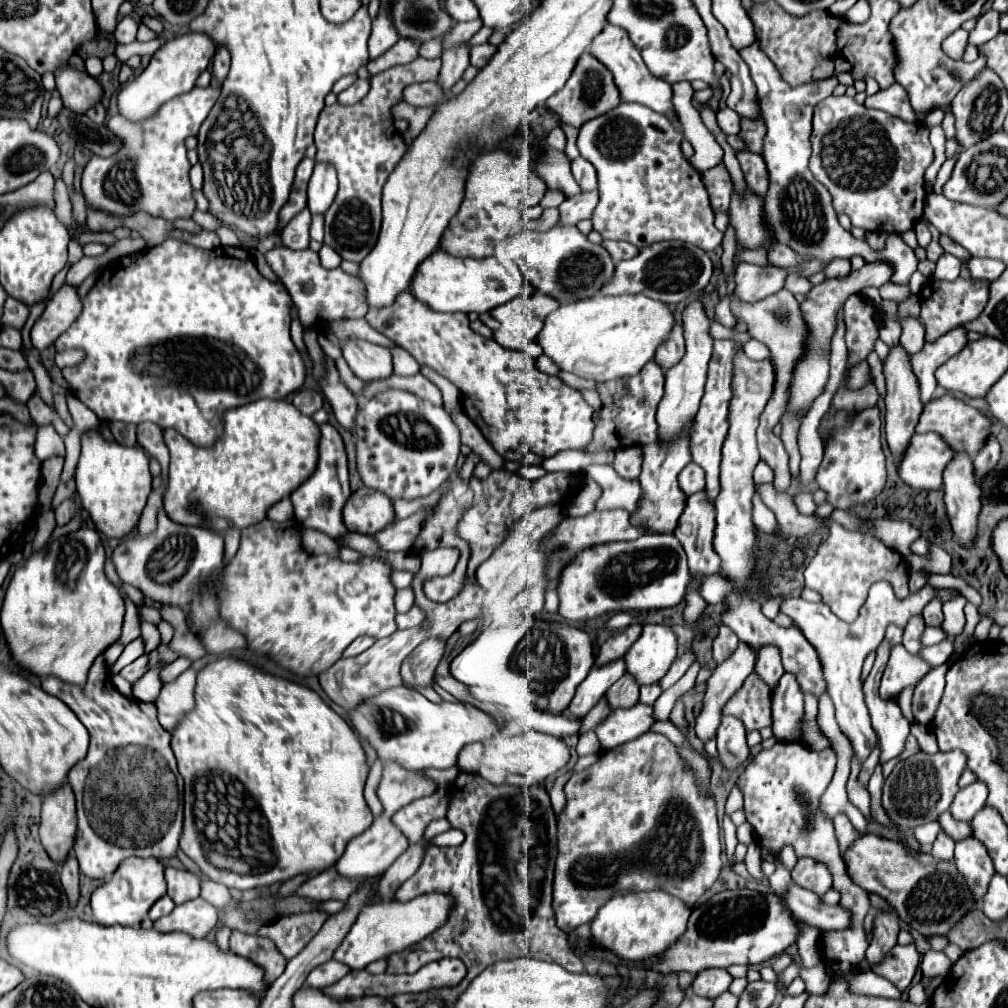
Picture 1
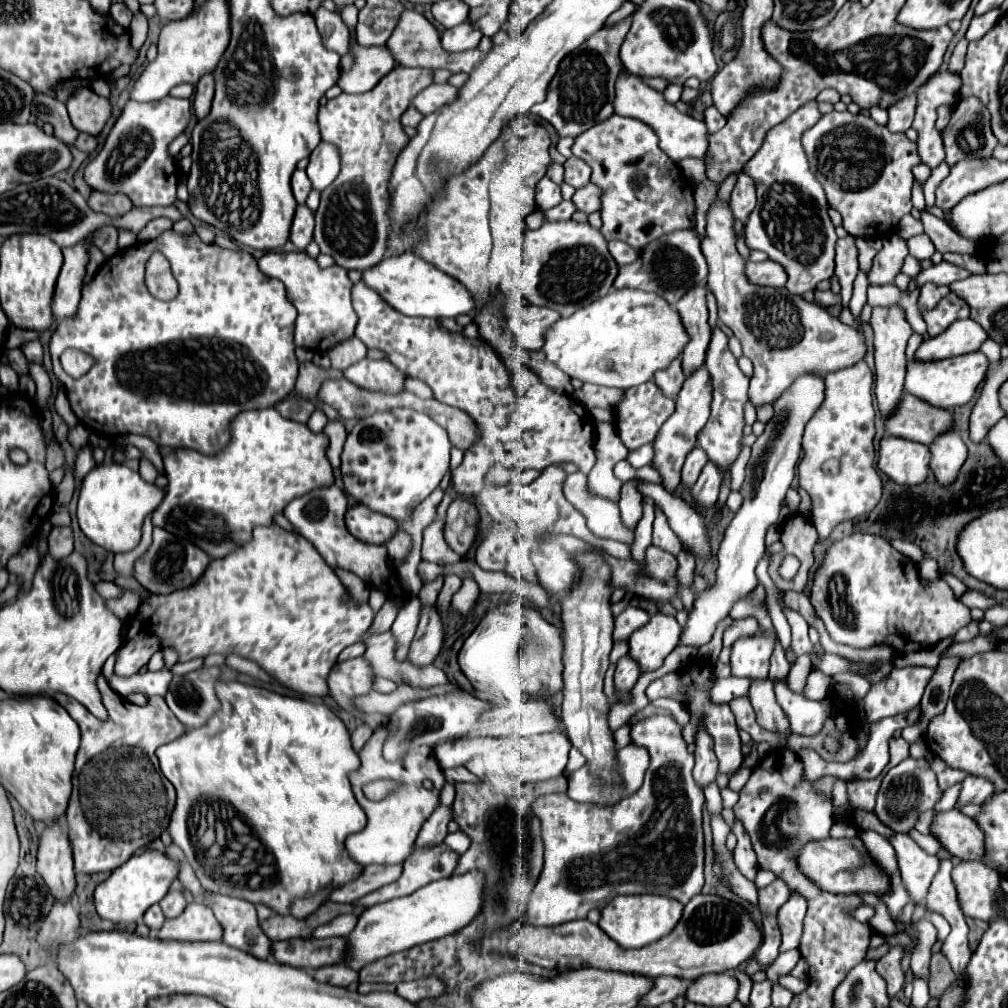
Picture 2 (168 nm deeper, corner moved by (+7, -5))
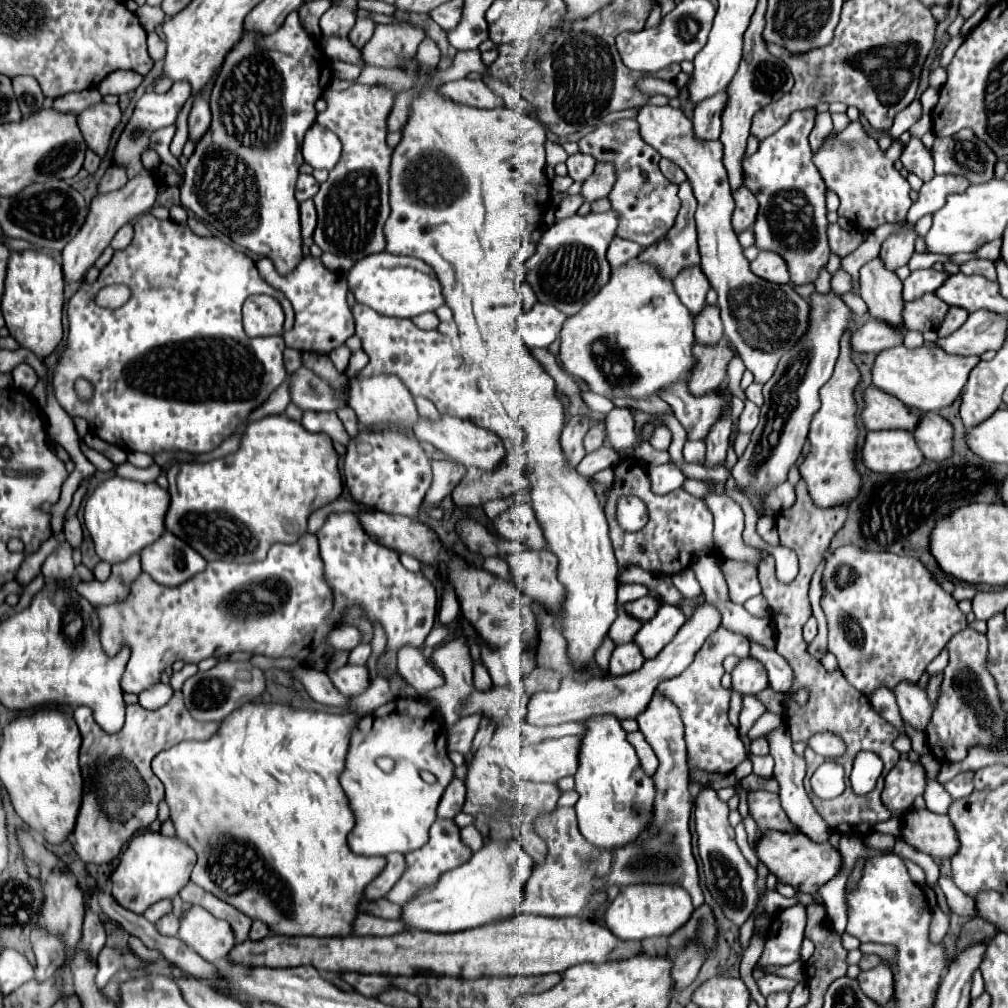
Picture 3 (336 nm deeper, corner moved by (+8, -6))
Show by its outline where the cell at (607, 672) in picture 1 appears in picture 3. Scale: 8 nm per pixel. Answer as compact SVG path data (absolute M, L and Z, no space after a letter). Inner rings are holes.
M619 609L619 617L617 617L615 623L611 625L611 629L609 629L609 637L611 637L611 641L613 641L615 645L629 643L629 641L633 641L635 633L637 633L639 629L641 629L641 621L629 617L627 613L623 613L623 611Z

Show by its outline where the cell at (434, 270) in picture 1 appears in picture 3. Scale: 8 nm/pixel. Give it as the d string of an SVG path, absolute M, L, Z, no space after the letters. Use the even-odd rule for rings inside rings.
M375 253L371 257L363 257L357 261L347 275L349 289L355 293L355 299L369 305L381 315L393 315L401 319L413 319L427 311L437 311L445 305L445 297L441 293L441 283L435 271L415 257L393 255L393 253Z

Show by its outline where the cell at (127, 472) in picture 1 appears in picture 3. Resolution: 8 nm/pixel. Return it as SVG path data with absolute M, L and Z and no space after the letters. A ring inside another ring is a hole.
M119 475L101 481L89 495L83 519L85 527L95 543L95 551L101 561L119 563L153 543L163 529L163 513L167 511L167 491L157 483L139 483Z

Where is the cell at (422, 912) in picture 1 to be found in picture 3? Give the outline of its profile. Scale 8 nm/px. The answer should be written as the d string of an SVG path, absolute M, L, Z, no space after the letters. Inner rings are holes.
M513 839L509 843L505 843L505 841L487 843L477 853L473 853L467 863L443 873L433 885L427 885L417 895L413 895L401 907L399 921L405 923L407 931L417 929L417 931L431 931L431 933L457 933L457 931L487 925L491 921L497 921L499 917L507 917L507 913L515 913L515 909L523 897L523 885L525 885L527 877L531 875L531 871L533 871L533 861L523 851L519 841Z

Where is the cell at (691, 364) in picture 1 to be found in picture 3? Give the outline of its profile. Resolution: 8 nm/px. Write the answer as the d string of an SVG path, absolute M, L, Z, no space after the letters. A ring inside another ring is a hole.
M699 265L695 269L683 269L683 273L679 273L679 277L673 281L675 285L675 293L681 299L681 303L689 309L689 313L695 317L699 315L705 307L705 295L709 291L709 281L703 275L703 271L699 269Z

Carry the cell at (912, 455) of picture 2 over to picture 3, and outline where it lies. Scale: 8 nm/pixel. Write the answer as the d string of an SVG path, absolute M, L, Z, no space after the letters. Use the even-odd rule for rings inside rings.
M869 431L863 445L863 463L877 473L907 473L923 463L913 433L907 431Z

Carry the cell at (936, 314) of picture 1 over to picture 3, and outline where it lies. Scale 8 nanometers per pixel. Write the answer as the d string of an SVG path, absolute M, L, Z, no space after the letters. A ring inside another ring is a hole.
M949 307L947 315L945 315L943 323L941 323L941 327L937 329L937 335L939 335L939 337L947 337L947 335L951 335L953 331L957 331L957 329L959 329L959 327L965 323L967 315L969 315L969 313L967 313L965 309Z

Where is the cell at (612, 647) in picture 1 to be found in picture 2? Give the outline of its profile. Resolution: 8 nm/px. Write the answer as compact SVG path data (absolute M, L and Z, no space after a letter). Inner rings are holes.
M628 606L618 618L616 618L616 628L614 628L614 640L628 640L630 634L644 626L650 620L650 614L642 608Z

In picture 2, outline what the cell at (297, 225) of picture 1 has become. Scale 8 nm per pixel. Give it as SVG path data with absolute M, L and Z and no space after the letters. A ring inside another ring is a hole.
M302 204L296 208L296 216L294 216L294 222L292 222L292 232L290 232L290 242L304 250L310 240L312 240L312 230L314 230L314 212Z

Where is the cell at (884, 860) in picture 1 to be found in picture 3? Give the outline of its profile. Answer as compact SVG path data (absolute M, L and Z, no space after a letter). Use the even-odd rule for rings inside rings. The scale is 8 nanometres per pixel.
M799 831L767 833L767 837L763 837L757 843L757 857L769 867L771 873L777 875L779 881L789 883L795 891L811 893L811 895L815 895L819 887L823 887L827 881L837 877L837 873L843 867L841 853L829 841L817 843Z

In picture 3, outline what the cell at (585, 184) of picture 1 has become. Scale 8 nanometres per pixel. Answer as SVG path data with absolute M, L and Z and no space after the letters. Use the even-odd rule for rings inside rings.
M575 153L567 159L567 167L569 167L569 177L577 183L583 183L595 169L595 159L583 153Z

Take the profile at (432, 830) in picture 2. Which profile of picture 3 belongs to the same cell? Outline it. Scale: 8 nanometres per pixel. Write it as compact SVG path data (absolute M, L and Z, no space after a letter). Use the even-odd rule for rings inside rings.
M453 779L439 801L437 817L439 819L453 819L461 811L463 803L465 803L465 785L463 785L463 781Z

